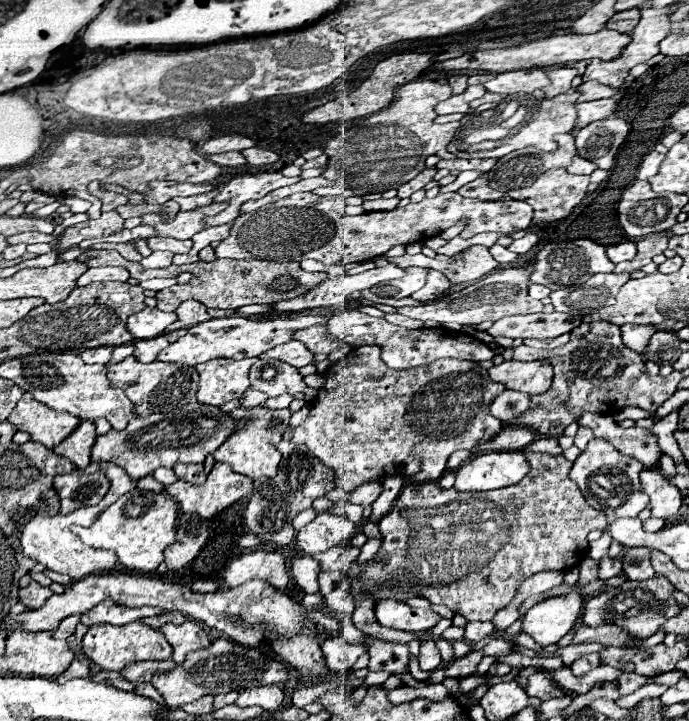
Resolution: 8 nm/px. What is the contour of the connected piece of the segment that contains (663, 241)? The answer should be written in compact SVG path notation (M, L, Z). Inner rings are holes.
M654 234L654 236L648 236L648 238L644 238L644 240L638 240L636 244L638 244L638 254L636 254L636 258L630 260L630 262L620 262L620 264L616 264L616 274L622 274L622 272L634 274L634 272L638 272L644 264L652 262L652 258L654 258L656 254L662 254L662 252L666 250L666 246L668 246L668 236Z

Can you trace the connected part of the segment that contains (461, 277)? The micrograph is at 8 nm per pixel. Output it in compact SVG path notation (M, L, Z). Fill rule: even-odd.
M472 246L468 248L468 252L452 262L448 256L436 256L436 258L426 258L424 254L416 254L416 256L410 256L410 254L404 254L400 258L388 258L388 262L394 262L396 266L400 268L406 268L406 266L424 266L424 268L434 268L438 272L442 272L448 280L454 280L456 284L462 284L462 282L472 282L472 280L478 280L486 274L490 274L492 270L498 268L498 262L492 258L492 254L488 252L486 246Z

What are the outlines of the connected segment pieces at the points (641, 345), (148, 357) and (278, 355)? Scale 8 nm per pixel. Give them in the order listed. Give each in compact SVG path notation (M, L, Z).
M624 324L620 330L622 330L624 344L638 354L646 352L646 344L650 336L656 332L652 326L636 326L636 324Z
M176 330L176 332L170 332L170 334L160 334L158 338L152 338L152 340L136 340L134 342L134 356L138 356L140 362L154 362L158 358L158 352L162 352L162 348L170 346L170 342L178 340L180 336L184 336L186 330Z
M292 340L288 344L276 346L272 350L268 350L264 356L260 358L274 358L274 360L284 360L288 364L294 364L296 368L302 368L306 364L314 362L314 352L310 352L300 340Z

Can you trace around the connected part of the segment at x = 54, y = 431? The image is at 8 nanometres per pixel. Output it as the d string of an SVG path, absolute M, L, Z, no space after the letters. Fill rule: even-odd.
M26 392L16 408L12 410L12 416L8 418L10 424L14 424L18 430L28 432L30 440L44 444L46 448L54 448L60 444L76 426L78 418L70 416L68 412L58 412L52 408L46 408L46 404L34 400L30 392Z

